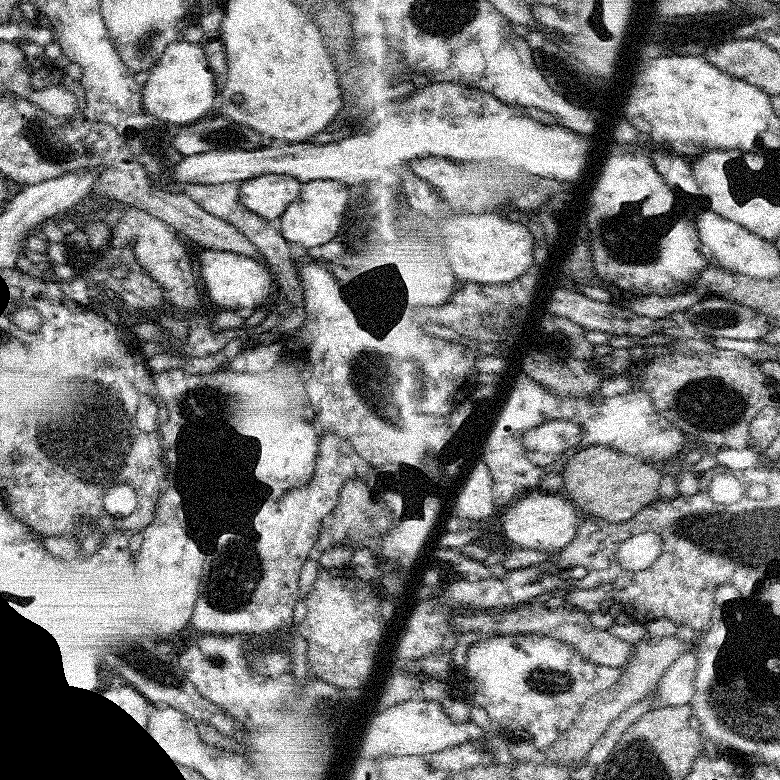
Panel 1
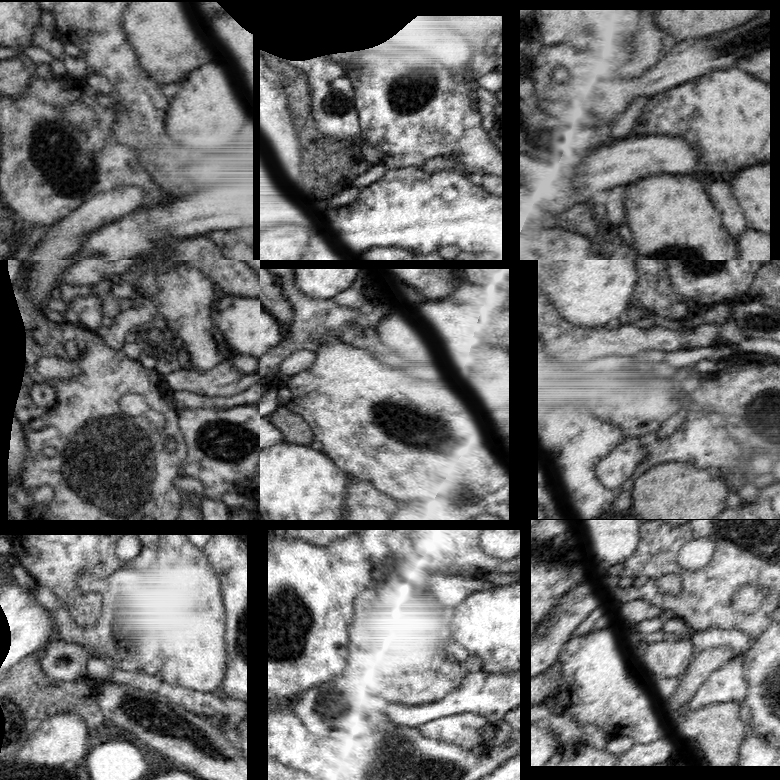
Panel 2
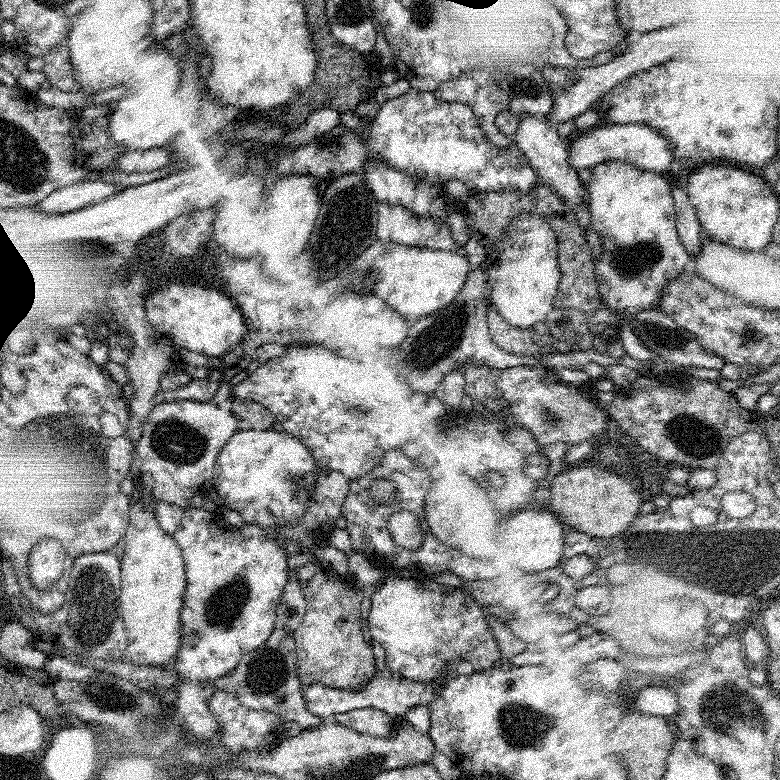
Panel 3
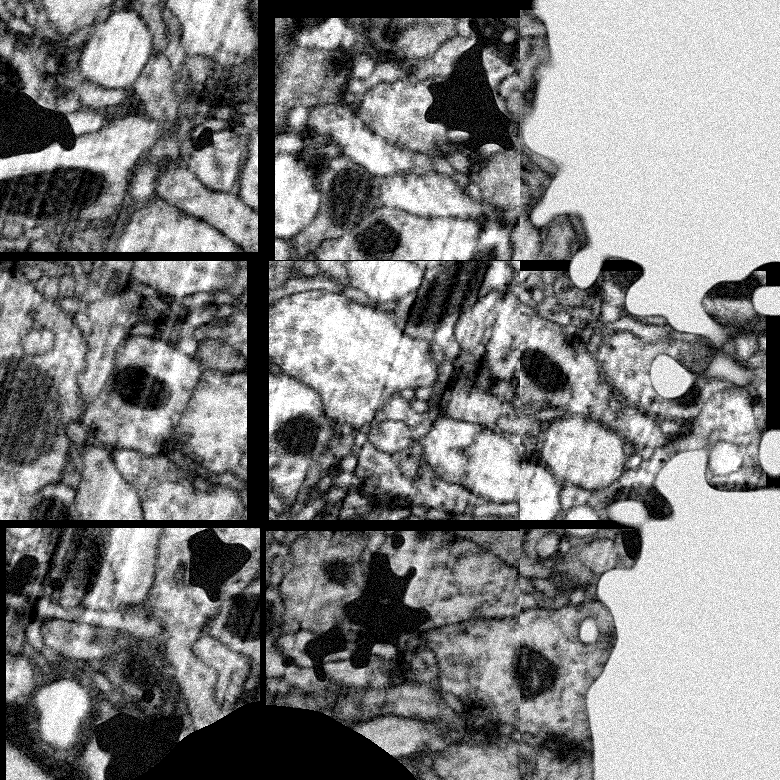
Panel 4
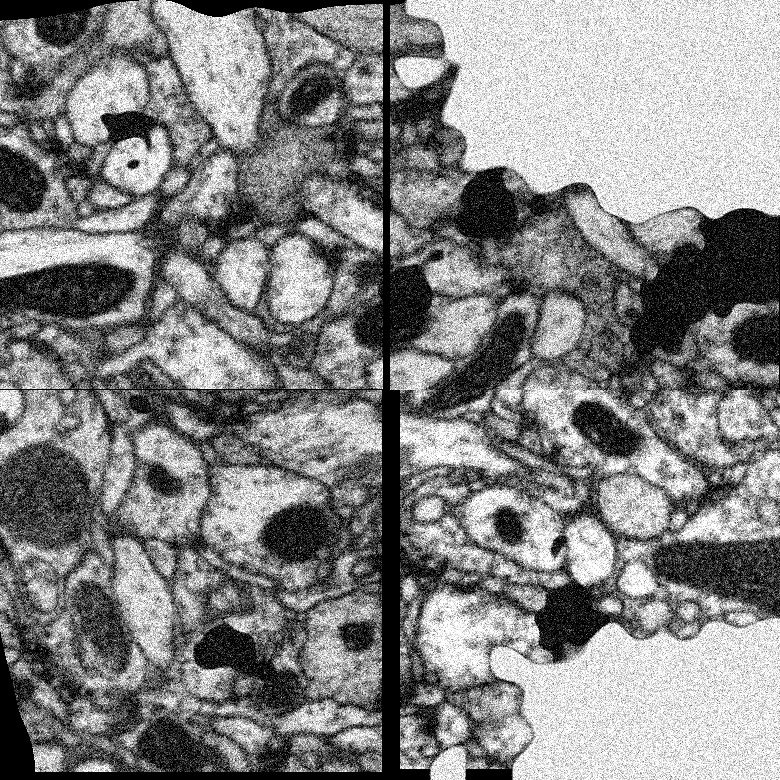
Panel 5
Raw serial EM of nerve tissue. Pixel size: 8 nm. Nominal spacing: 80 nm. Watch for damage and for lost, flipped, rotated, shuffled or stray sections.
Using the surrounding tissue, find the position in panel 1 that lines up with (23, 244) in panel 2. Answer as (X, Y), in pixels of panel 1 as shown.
(3, 200)

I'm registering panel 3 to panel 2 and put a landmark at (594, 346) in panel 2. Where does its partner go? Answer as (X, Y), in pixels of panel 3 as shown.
(523, 340)

